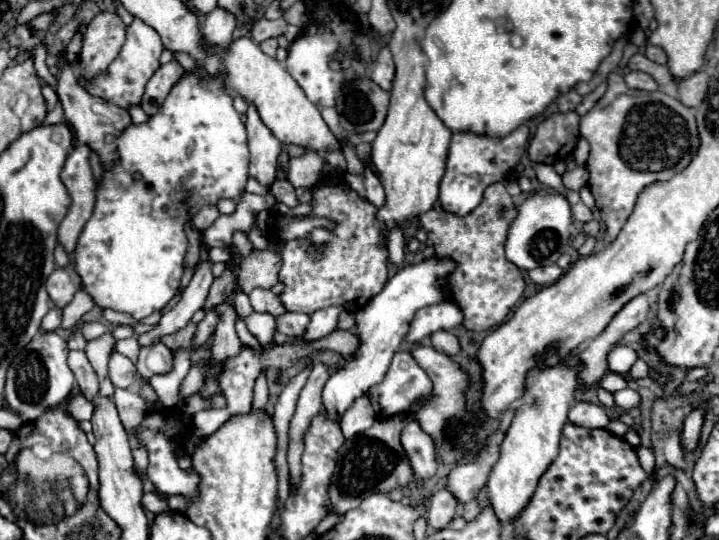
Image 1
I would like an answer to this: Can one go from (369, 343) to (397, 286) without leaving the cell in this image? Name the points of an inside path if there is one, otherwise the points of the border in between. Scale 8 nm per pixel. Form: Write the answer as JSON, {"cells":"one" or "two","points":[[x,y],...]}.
{"cells":"one","points":[[379,333],[384,302]]}

